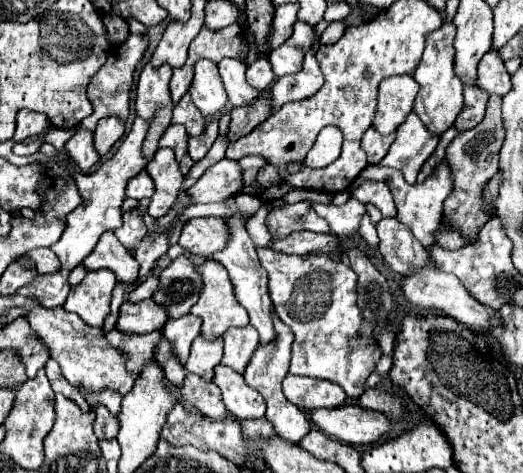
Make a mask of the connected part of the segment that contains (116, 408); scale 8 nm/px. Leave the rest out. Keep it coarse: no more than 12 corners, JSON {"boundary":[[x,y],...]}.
{"boundary":[[110,390],[84,398],[92,404],[104,404],[114,416],[120,412],[120,394]]}

